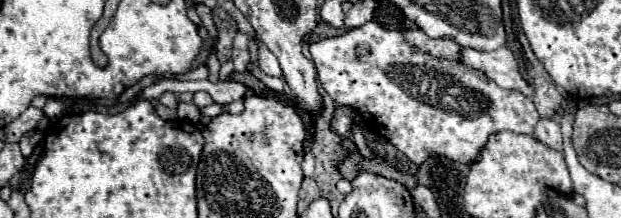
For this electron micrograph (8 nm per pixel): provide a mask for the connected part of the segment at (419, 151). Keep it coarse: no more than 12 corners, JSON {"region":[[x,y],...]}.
{"region":[[373,21],[317,77],[417,165],[533,135],[523,93]]}

